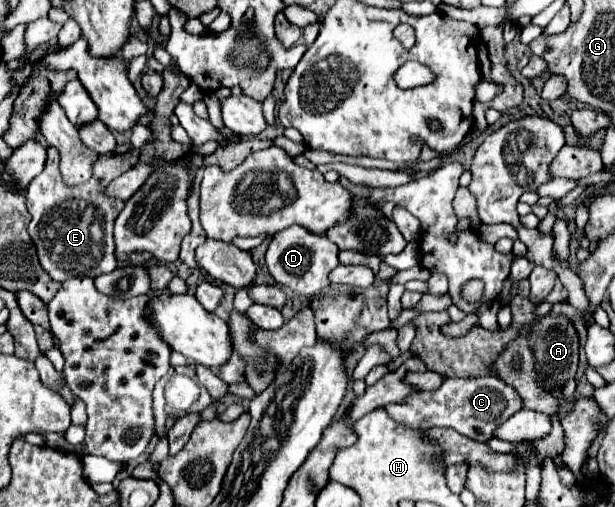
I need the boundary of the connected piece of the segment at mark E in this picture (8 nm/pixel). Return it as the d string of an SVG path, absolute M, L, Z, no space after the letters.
M121 144L95 162L95 172L89 182L67 186L59 170L59 152L49 146L45 170L37 178L33 178L25 192L25 198L27 210L33 216L33 220L29 222L29 236L37 248L41 268L53 280L63 282L65 278L81 274L97 278L117 268L117 256L113 250L113 222L121 212L123 202L103 196L103 188L117 176L131 170L137 160L139 150L135 150L131 144Z

